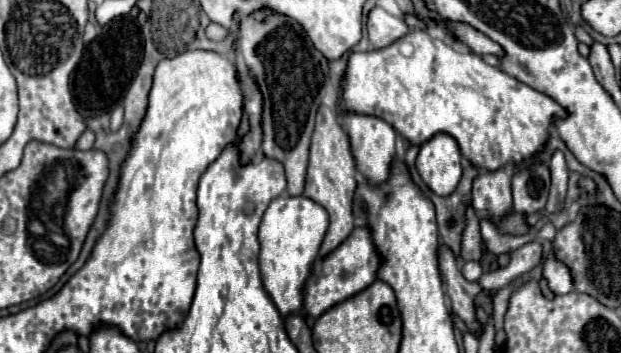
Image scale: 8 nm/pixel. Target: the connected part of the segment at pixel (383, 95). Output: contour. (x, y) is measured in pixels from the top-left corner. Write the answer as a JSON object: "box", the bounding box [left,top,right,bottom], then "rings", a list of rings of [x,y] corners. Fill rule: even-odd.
{"box":[339,28,567,171],"rings":[[[429,28],[427,30],[411,29],[407,35],[403,35],[401,39],[397,39],[395,43],[391,43],[391,45],[387,45],[383,49],[373,49],[373,51],[365,51],[365,53],[351,53],[349,61],[347,61],[347,69],[345,69],[343,77],[341,77],[341,99],[339,101],[341,101],[343,111],[345,113],[359,113],[359,115],[373,115],[373,117],[379,117],[379,119],[387,121],[411,145],[423,145],[433,135],[447,133],[447,135],[451,135],[459,143],[461,155],[471,165],[475,165],[479,169],[487,169],[487,171],[497,171],[497,169],[505,167],[507,163],[523,163],[523,161],[535,157],[545,147],[545,143],[549,139],[549,127],[553,125],[553,121],[555,119],[565,119],[567,111],[557,101],[547,97],[545,93],[539,93],[539,91],[531,89],[529,85],[519,83],[515,77],[511,77],[509,73],[501,71],[499,67],[487,65],[479,55],[475,55],[475,53],[459,53],[459,51],[453,49],[453,41],[451,39],[452,36],[449,32],[442,28]]]}

